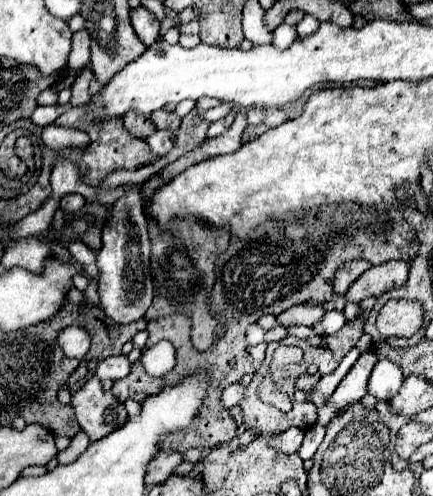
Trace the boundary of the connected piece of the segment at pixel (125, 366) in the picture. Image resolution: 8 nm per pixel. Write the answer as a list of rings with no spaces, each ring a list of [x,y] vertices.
[[[122,354],[120,356],[110,356],[110,358],[106,358],[98,364],[96,376],[100,380],[120,380],[120,378],[128,376],[130,368],[132,368],[132,364],[126,356],[122,356]]]

